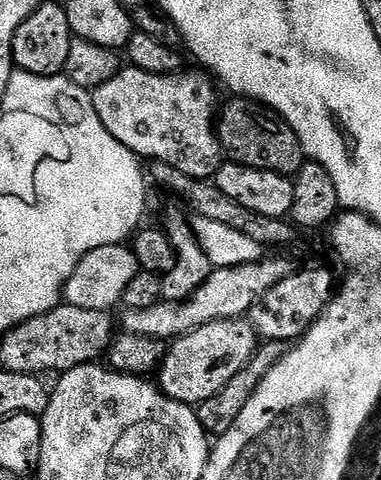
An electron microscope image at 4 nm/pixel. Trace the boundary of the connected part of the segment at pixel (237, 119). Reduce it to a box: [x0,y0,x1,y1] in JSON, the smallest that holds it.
[216,97,306,177]

